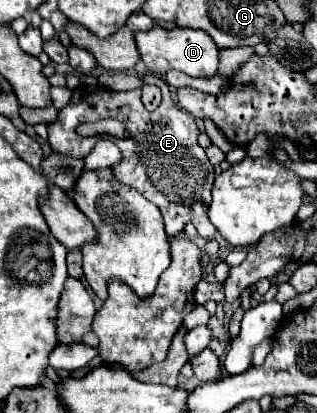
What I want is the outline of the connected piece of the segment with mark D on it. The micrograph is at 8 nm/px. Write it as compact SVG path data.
M154 25L150 31L136 31L134 33L136 47L140 53L140 59L144 61L146 69L152 75L164 75L170 69L182 71L190 77L212 77L218 69L218 47L216 43L204 33L194 29L164 29L160 25Z

